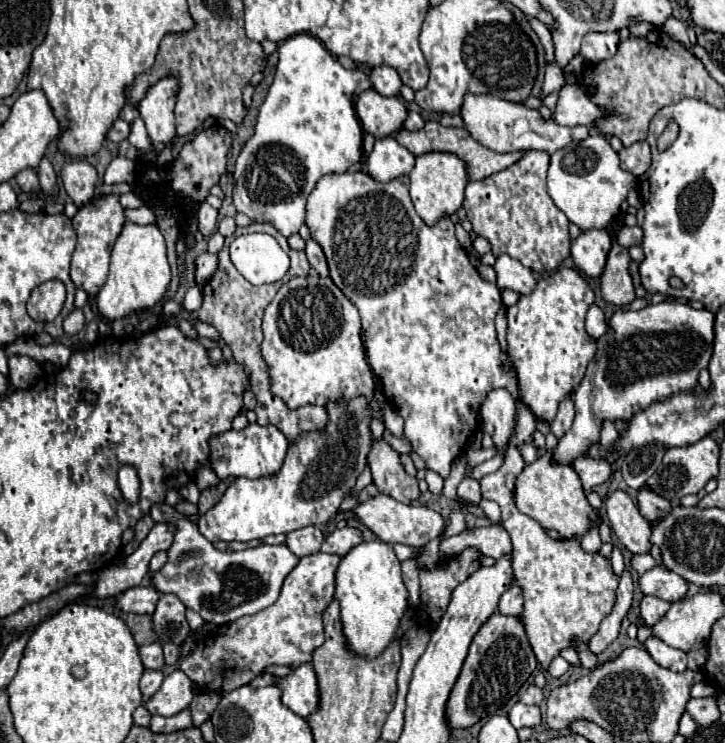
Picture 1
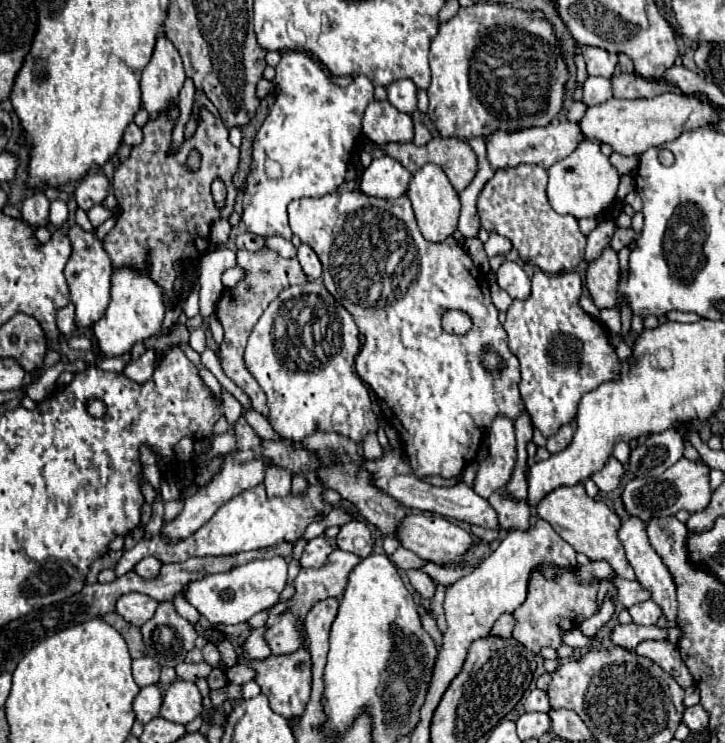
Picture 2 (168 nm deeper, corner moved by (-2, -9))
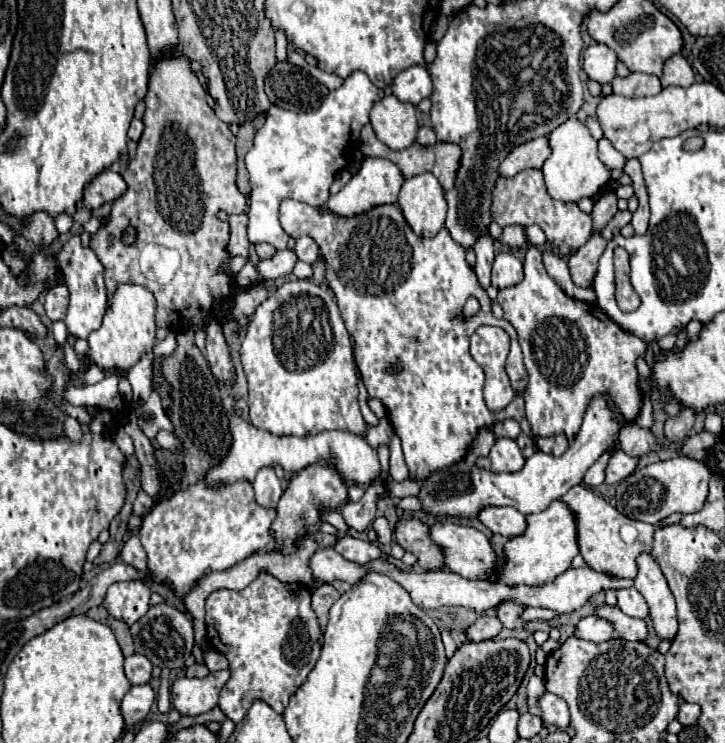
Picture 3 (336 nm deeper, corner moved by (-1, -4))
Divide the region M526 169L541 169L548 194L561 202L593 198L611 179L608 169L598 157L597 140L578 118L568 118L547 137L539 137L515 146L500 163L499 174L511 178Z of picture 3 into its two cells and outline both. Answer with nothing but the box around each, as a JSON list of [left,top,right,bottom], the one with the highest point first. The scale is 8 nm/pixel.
[[542,118,611,202],[499,137,551,178]]

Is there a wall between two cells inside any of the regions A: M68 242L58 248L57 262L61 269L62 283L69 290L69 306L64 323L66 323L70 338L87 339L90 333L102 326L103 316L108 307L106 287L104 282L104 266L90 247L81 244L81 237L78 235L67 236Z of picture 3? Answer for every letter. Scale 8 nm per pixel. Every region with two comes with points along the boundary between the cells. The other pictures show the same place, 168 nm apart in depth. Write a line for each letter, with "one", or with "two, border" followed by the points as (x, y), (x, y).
A: one

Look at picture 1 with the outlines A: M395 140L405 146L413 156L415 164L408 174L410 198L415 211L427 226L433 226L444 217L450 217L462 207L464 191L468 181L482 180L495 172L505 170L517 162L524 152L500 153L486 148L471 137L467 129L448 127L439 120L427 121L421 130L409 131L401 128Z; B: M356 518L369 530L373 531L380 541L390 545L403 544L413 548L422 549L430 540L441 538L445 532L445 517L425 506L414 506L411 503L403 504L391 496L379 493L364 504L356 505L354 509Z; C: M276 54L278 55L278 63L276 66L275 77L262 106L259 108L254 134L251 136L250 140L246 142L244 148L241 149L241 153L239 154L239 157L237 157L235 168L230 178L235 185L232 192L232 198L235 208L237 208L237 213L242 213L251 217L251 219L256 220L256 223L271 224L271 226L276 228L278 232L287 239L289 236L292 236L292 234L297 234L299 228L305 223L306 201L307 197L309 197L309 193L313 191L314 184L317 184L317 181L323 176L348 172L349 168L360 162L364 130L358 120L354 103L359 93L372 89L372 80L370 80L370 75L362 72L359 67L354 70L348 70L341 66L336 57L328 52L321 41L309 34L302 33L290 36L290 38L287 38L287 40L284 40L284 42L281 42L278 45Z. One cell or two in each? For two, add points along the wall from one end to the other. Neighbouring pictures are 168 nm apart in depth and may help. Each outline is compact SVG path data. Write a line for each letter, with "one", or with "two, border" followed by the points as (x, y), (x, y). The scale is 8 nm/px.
A: two, border (416, 157), (427, 151), (448, 151), (453, 153), (464, 164), (468, 180)
B: one
C: one

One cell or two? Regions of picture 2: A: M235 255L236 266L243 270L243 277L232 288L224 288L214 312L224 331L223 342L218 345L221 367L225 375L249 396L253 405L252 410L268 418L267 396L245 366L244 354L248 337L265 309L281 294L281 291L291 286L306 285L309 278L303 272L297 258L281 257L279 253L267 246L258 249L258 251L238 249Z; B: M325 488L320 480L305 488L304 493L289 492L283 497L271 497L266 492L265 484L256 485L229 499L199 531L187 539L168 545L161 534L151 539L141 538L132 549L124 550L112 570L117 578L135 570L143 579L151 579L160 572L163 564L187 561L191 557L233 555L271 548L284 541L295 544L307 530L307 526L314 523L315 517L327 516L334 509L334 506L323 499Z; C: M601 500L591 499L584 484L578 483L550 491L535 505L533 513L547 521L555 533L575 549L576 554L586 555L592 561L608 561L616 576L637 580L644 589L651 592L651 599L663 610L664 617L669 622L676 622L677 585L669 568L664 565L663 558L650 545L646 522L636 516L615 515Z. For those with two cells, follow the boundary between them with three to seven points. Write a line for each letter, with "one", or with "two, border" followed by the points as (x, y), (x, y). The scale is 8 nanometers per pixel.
A: one
B: two, border (163, 563), (156, 556), (147, 555), (134, 567), (135, 569)
C: two, border (621, 516), (616, 535), (624, 551), (626, 561), (634, 571), (636, 579)

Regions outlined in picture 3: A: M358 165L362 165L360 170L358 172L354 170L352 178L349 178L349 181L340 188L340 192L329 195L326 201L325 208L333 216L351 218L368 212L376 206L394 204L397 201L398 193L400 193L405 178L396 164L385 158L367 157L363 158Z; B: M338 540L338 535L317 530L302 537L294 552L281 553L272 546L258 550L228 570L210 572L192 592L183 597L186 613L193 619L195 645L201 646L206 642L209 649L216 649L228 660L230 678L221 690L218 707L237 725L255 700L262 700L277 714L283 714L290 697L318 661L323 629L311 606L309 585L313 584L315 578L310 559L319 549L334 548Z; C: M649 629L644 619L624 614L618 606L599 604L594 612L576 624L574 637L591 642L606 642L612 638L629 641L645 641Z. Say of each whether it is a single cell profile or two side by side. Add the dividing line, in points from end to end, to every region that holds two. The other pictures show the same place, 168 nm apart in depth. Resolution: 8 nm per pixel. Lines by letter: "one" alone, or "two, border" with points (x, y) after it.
A: one
B: two, border (308, 586), (283, 582), (263, 570), (241, 589), (215, 589), (204, 601), (206, 641)
C: two, border (591, 614), (604, 618), (613, 628), (614, 636)

